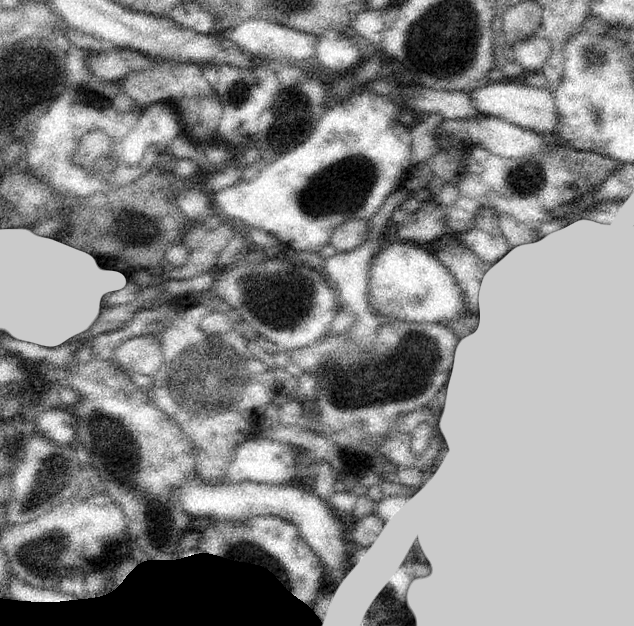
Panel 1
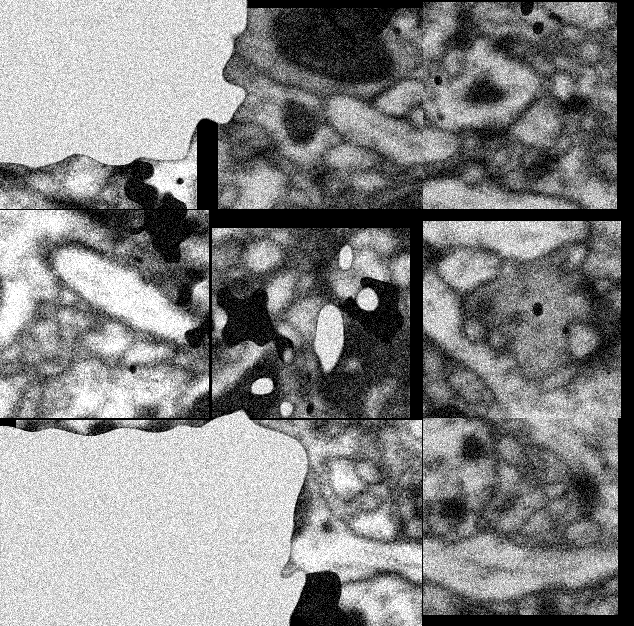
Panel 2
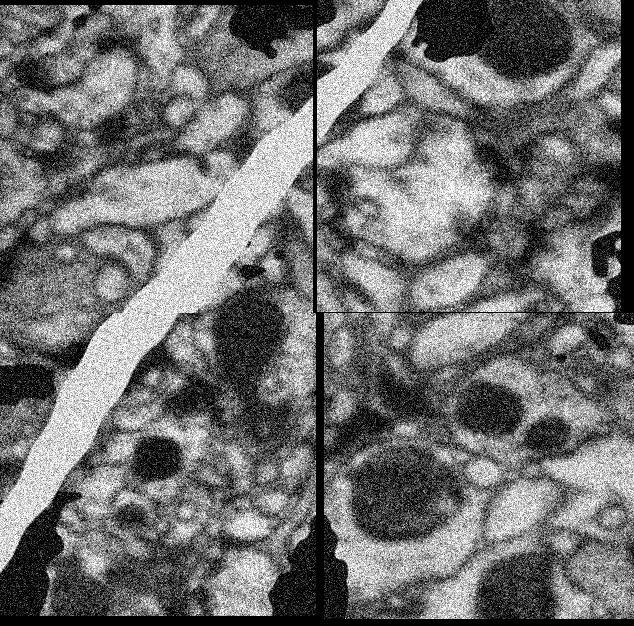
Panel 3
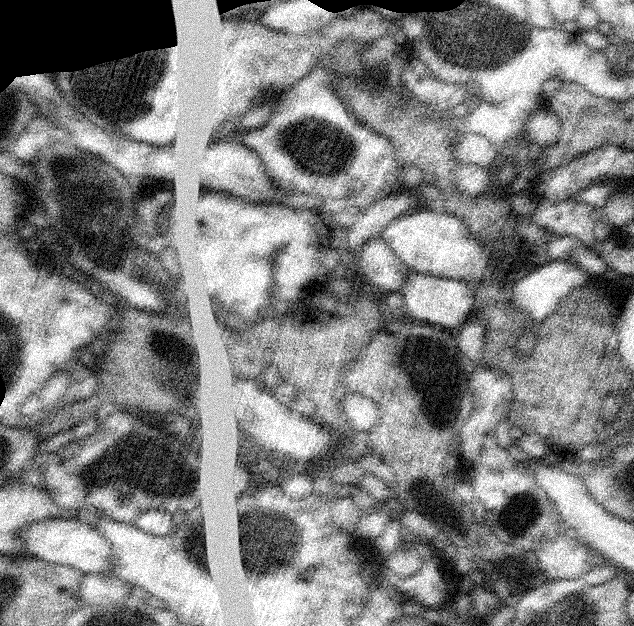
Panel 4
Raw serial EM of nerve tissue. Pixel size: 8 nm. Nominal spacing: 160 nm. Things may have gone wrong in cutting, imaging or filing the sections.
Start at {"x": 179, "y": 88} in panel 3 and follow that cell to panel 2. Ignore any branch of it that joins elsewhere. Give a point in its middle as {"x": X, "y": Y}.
{"x": 397, "y": 101}

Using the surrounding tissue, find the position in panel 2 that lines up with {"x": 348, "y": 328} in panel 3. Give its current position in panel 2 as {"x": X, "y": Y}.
{"x": 301, "y": 338}

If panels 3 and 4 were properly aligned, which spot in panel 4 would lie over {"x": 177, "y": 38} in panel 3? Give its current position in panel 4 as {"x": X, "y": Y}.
{"x": 465, "y": 103}

